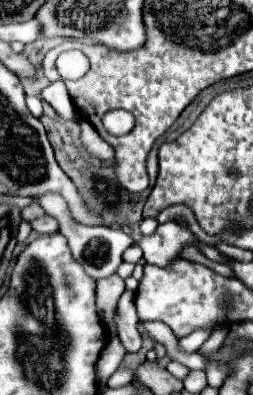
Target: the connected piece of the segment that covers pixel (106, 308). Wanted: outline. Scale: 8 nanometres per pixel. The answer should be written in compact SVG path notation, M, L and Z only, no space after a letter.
M112 274L104 280L98 280L96 284L96 310L98 310L98 320L108 332L110 338L118 336L114 314L116 314L116 304L124 292L124 280L118 274Z

